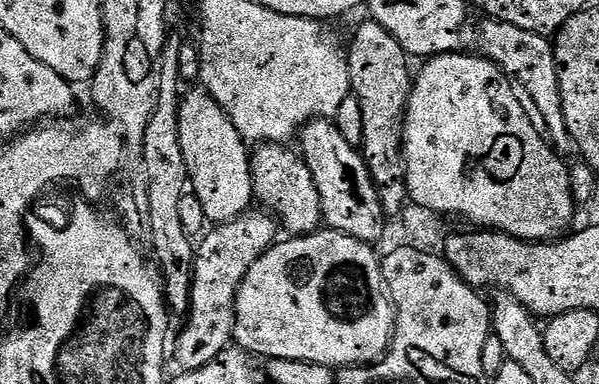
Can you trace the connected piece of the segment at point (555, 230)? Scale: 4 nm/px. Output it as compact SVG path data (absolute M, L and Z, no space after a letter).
M465 51L438 53L436 57L428 58L422 64L425 66L418 73L416 70L415 76L412 78L409 105L405 109L405 126L401 132L401 159L405 167L404 183L408 200L412 204L429 209L430 214L458 213L459 216L474 221L477 224L474 226L484 227L489 231L507 233L510 237L517 238L518 241L548 242L550 239L564 234L568 230L565 228L573 221L573 185L569 182L569 169L561 162L560 155L541 138L536 123L529 118L530 110L518 100L512 88L505 89L506 82L503 80L500 68L484 56L476 56L468 57Z

